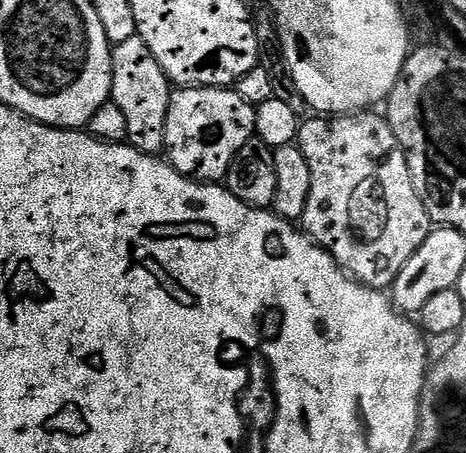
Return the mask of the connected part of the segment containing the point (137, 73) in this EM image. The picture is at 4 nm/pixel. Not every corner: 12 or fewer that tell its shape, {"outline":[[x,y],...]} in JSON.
{"outline":[[138,36],[112,46],[127,144],[165,152],[174,89]]}

